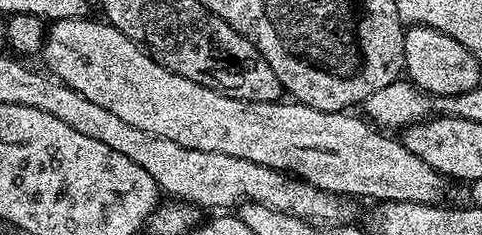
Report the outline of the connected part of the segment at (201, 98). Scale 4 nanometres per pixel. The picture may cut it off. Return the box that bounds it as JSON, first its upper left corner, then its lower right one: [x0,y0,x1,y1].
[40,17,447,205]

